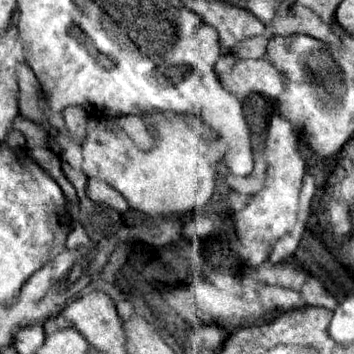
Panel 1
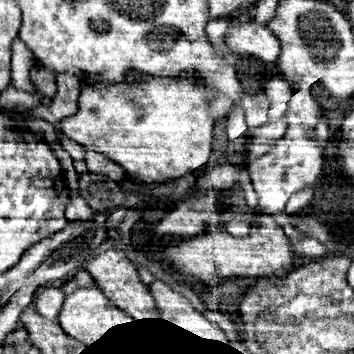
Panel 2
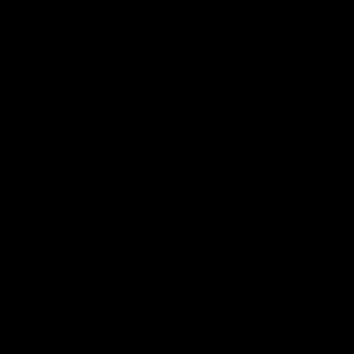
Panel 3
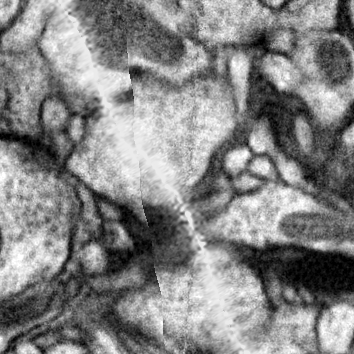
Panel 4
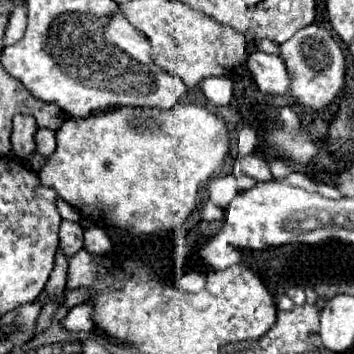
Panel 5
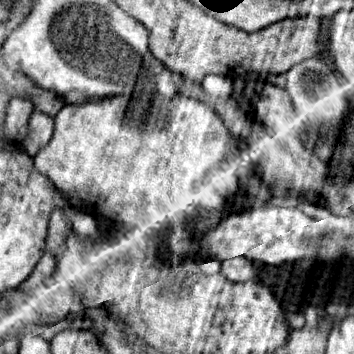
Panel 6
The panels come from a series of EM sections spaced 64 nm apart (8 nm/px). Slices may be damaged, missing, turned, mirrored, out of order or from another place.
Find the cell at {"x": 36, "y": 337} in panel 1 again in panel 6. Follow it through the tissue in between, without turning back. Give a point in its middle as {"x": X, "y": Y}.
{"x": 36, "y": 353}

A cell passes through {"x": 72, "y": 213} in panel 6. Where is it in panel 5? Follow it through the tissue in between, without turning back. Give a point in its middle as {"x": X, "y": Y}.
{"x": 96, "y": 242}

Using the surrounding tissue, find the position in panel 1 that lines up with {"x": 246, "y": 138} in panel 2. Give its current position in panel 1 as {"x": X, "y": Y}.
{"x": 233, "y": 187}

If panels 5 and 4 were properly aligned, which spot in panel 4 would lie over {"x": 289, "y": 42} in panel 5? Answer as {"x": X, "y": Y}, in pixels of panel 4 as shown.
{"x": 311, "y": 47}

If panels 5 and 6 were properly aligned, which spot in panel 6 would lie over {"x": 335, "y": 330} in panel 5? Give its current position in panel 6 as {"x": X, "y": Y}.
{"x": 343, "y": 350}

